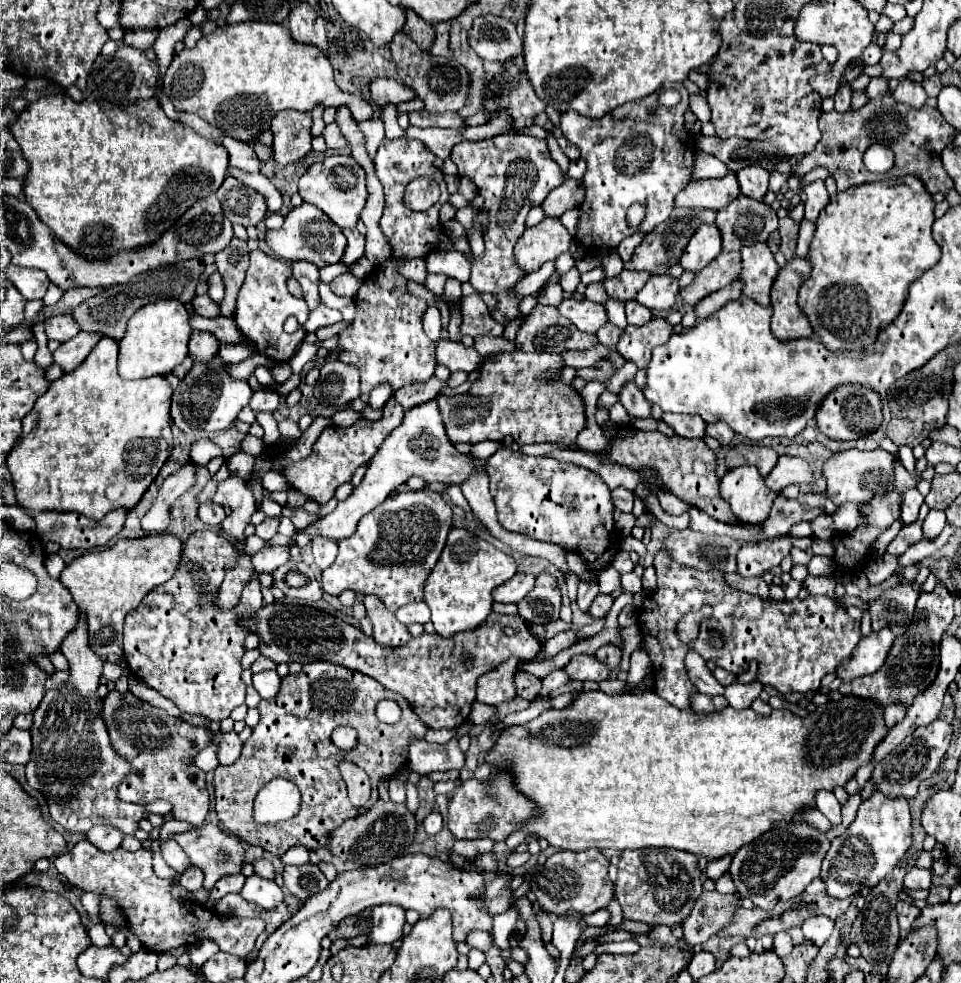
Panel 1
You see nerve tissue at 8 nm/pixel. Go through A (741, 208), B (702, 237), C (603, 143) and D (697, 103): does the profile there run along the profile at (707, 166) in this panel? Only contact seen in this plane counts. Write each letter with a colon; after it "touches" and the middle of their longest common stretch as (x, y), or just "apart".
A: apart
B: apart
C: touches (694, 161)
D: apart

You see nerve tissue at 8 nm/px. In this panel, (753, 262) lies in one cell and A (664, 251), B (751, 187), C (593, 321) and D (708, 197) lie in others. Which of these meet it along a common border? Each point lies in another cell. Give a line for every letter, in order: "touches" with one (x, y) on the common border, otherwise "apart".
A: apart
B: apart
C: apart
D: apart

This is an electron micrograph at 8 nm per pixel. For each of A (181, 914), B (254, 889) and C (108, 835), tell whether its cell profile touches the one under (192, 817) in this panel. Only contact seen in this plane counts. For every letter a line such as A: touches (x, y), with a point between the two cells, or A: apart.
A: apart
B: apart
C: apart

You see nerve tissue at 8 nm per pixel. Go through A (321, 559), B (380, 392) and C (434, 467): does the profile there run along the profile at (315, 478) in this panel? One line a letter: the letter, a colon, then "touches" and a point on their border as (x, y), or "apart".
A: apart
B: touches (388, 402)
C: touches (389, 435)

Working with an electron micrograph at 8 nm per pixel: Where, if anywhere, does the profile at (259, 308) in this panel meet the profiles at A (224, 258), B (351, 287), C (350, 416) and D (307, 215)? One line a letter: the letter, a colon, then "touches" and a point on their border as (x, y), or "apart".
A: touches (242, 284)
B: apart
C: apart
D: touches (280, 257)

